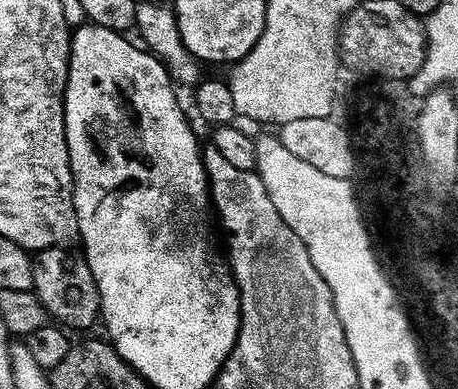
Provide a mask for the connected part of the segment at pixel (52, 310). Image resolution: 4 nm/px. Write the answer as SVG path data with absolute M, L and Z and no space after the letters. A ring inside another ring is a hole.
M54 248L40 251L36 255L33 263L32 291L54 323L70 331L89 330L96 322L98 325L101 318L99 288L95 284L95 276L88 260L80 253L72 254L71 251L69 248Z

